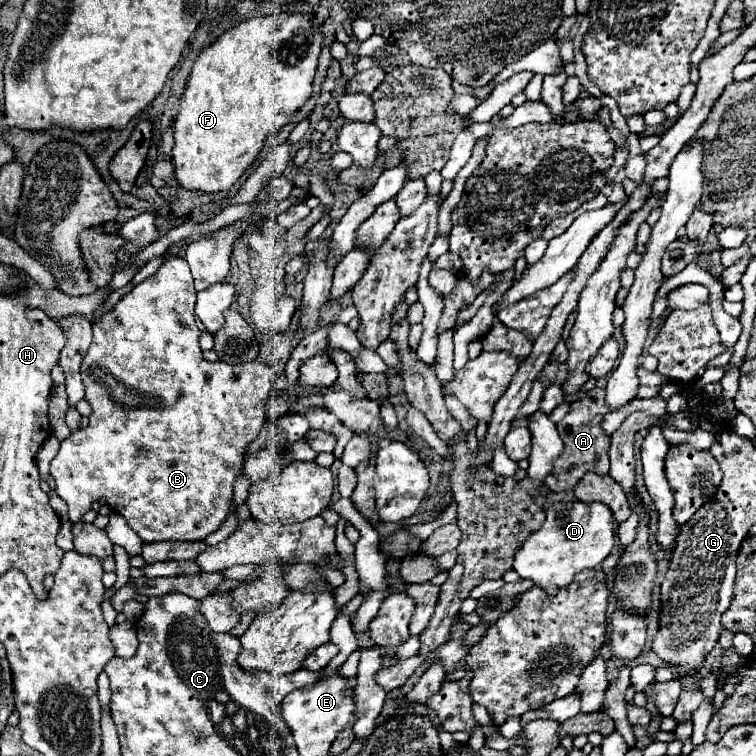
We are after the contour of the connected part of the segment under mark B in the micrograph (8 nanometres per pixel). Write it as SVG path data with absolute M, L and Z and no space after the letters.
M173 257L161 265L161 269L133 287L123 299L115 303L111 311L105 313L105 317L93 325L93 343L89 351L83 357L81 363L81 377L85 385L85 399L91 405L91 415L89 415L89 425L87 429L79 429L71 433L63 443L59 453L51 461L51 475L55 479L55 491L59 493L61 499L69 505L69 519L73 523L81 521L81 517L91 509L91 503L97 499L105 499L107 505L119 513L121 517L127 519L129 527L143 539L143 543L153 543L153 541L193 541L211 535L213 531L219 529L219 525L225 521L229 513L229 503L231 503L231 493L233 493L233 481L237 477L237 471L241 471L243 465L243 453L247 445L259 435L263 423L267 421L265 415L265 403L279 381L279 375L273 371L271 365L261 363L261 361L249 361L243 365L229 365L223 361L209 363L201 355L199 347L199 329L195 325L193 317L193 307L195 307L195 287L193 287L193 277L189 271L189 265L185 265L185 259Z

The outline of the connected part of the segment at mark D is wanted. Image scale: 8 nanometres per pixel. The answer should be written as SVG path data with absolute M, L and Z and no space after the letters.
M557 501L547 507L547 519L543 527L521 545L515 553L513 569L521 579L533 581L545 593L555 595L567 587L575 575L583 569L595 569L611 553L615 543L613 515L603 503L581 503L581 501Z

